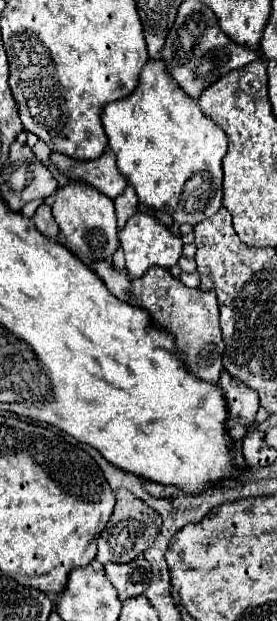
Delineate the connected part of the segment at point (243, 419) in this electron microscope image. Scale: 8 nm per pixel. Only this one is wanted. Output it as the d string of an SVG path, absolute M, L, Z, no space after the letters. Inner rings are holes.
M227 371L221 373L219 385L223 387L227 399L229 427L233 425L251 427L255 423L255 415L259 409L259 395L241 381L235 381Z

